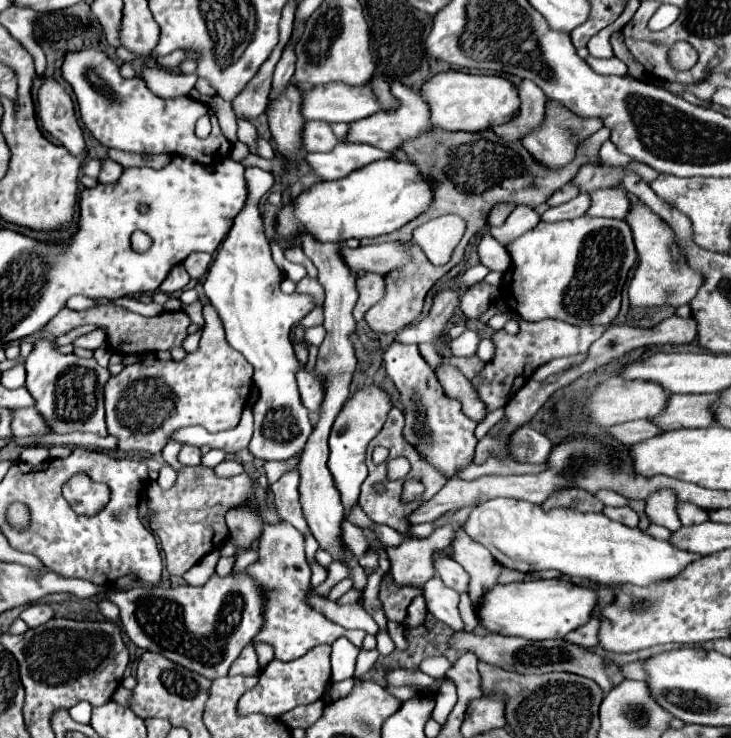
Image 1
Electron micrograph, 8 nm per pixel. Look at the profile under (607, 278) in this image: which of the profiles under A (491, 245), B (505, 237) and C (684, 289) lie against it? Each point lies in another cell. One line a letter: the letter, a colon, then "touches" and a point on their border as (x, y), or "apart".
A: touches (510, 259)
B: touches (523, 234)
C: touches (629, 227)

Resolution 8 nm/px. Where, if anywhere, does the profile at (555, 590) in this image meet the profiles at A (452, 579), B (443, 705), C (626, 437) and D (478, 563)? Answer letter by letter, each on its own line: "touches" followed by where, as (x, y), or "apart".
A: apart
B: apart
C: apart
D: touches (486, 596)

